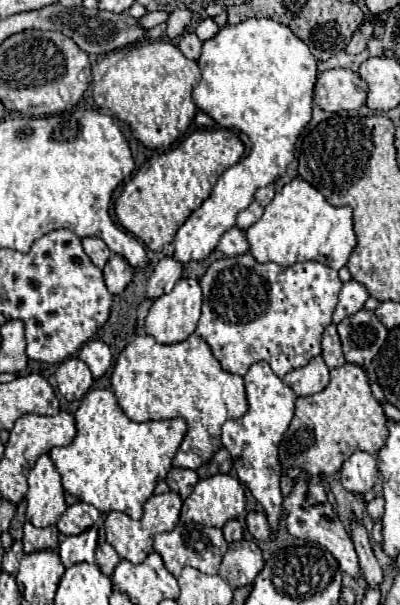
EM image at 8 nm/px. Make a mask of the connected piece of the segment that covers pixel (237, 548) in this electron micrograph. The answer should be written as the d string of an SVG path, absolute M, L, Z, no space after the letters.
M239 540L229 544L229 550L223 556L219 576L231 586L241 588L245 584L253 584L257 574L263 568L261 550L253 540Z

